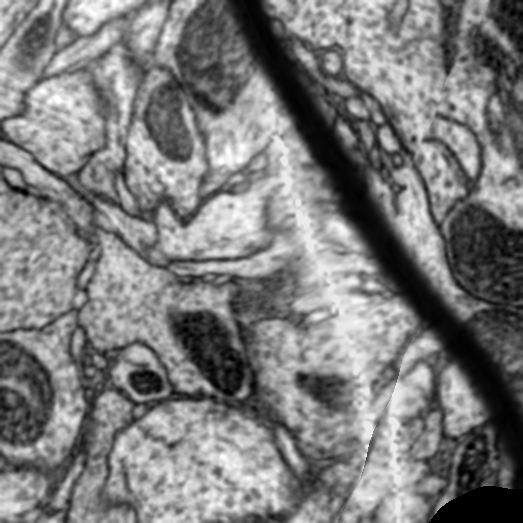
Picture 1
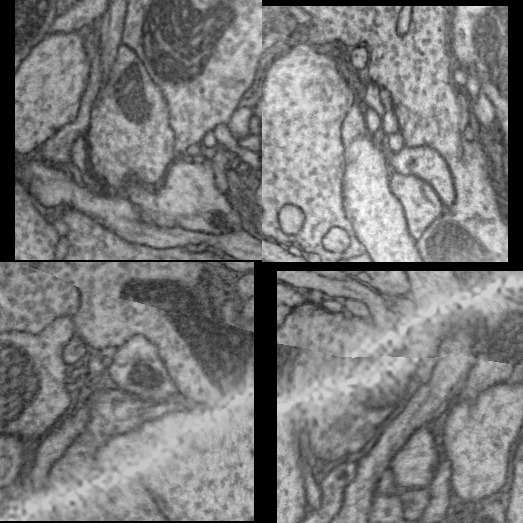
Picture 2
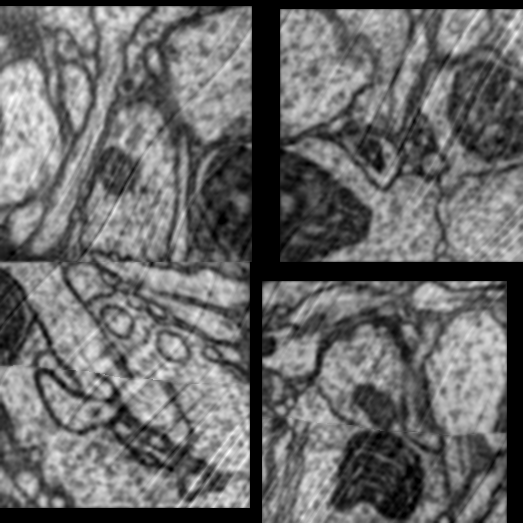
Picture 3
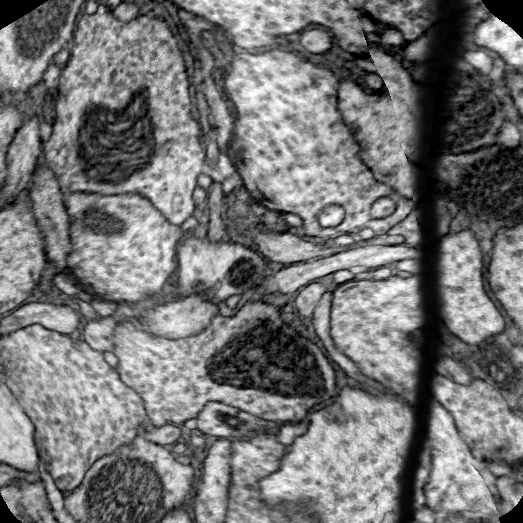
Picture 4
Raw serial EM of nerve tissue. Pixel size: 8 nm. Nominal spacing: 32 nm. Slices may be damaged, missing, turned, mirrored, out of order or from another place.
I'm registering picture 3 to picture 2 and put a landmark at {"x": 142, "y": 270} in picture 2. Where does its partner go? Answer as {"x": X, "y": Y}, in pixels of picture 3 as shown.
{"x": 346, "y": 254}

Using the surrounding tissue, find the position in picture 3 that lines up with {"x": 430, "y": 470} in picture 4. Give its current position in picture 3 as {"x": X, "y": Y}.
{"x": 140, "y": 23}

